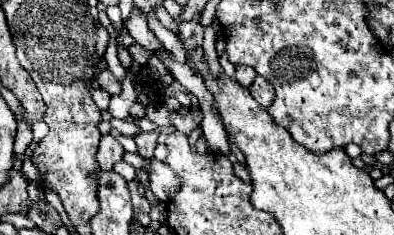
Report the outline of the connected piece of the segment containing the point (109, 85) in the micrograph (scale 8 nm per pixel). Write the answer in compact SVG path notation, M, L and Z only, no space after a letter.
M106 68L106 70L102 70L100 72L100 76L98 76L98 86L102 88L102 90L106 90L110 96L116 96L116 94L120 94L120 82L112 76L112 72Z

